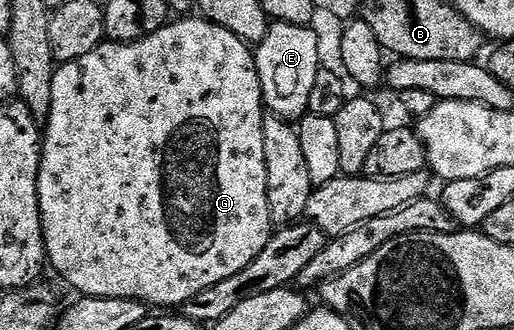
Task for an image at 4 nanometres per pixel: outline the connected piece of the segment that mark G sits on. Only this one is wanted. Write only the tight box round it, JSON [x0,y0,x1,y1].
[38,17,274,309]

